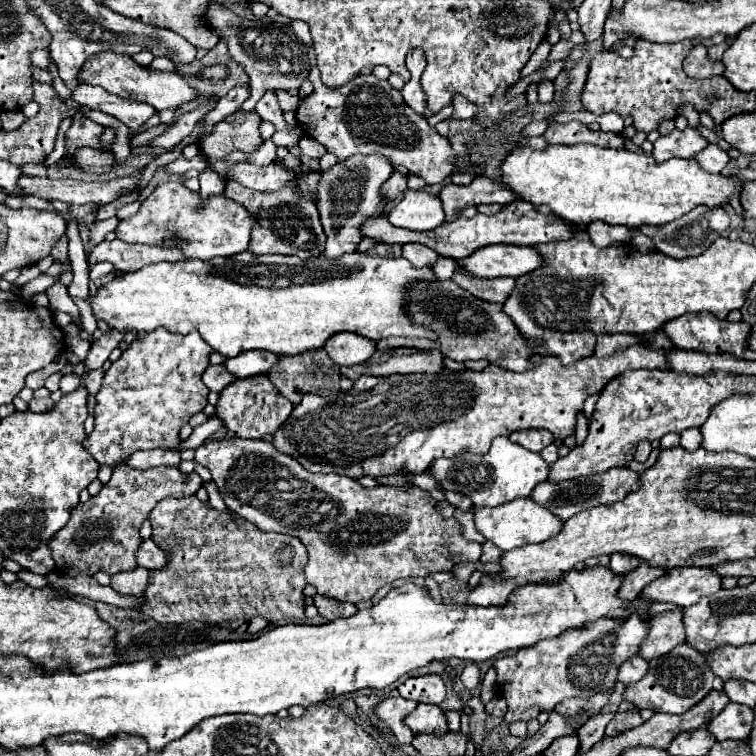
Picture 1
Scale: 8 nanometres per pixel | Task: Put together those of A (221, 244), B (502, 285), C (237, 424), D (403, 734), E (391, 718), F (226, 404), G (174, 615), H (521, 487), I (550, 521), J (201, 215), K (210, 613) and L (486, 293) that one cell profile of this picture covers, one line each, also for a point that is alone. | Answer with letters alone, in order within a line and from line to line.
A J
B L
C F
D E
G K
H
I

